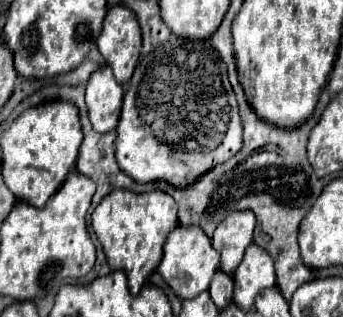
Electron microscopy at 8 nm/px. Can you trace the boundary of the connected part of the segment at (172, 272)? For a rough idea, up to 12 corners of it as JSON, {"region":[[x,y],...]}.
{"region":[[179,225],[159,273],[179,299],[209,289],[219,251],[199,225]]}

